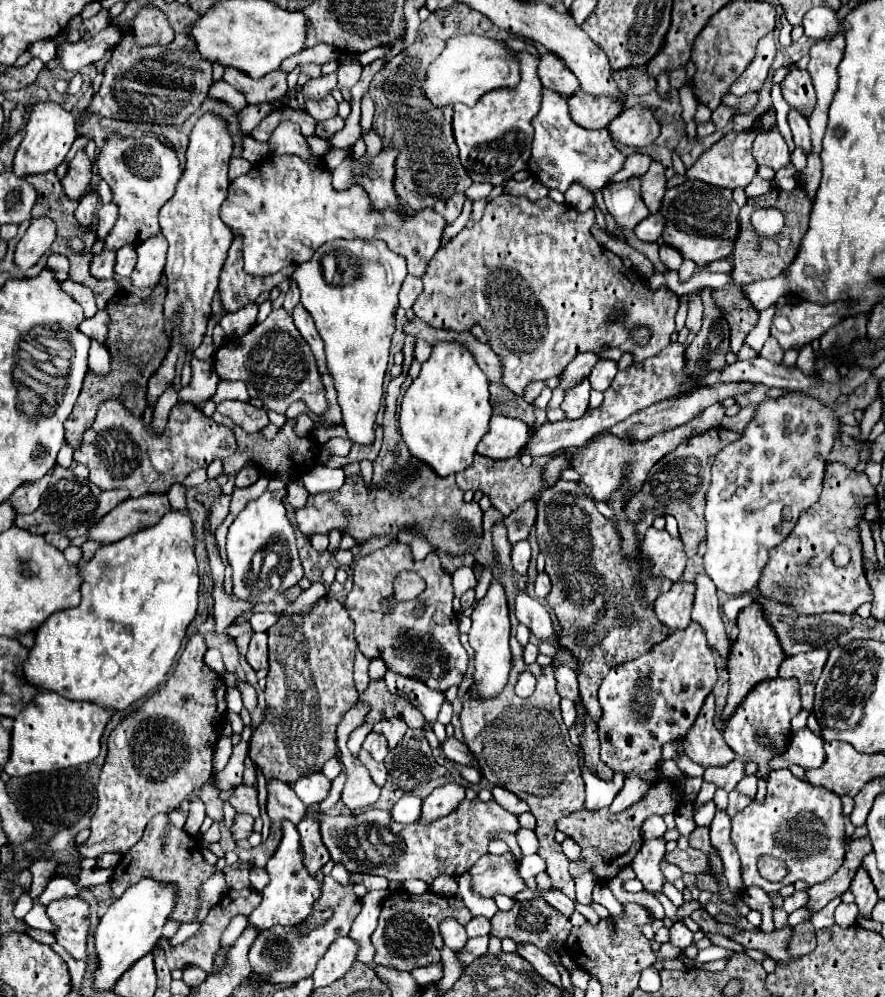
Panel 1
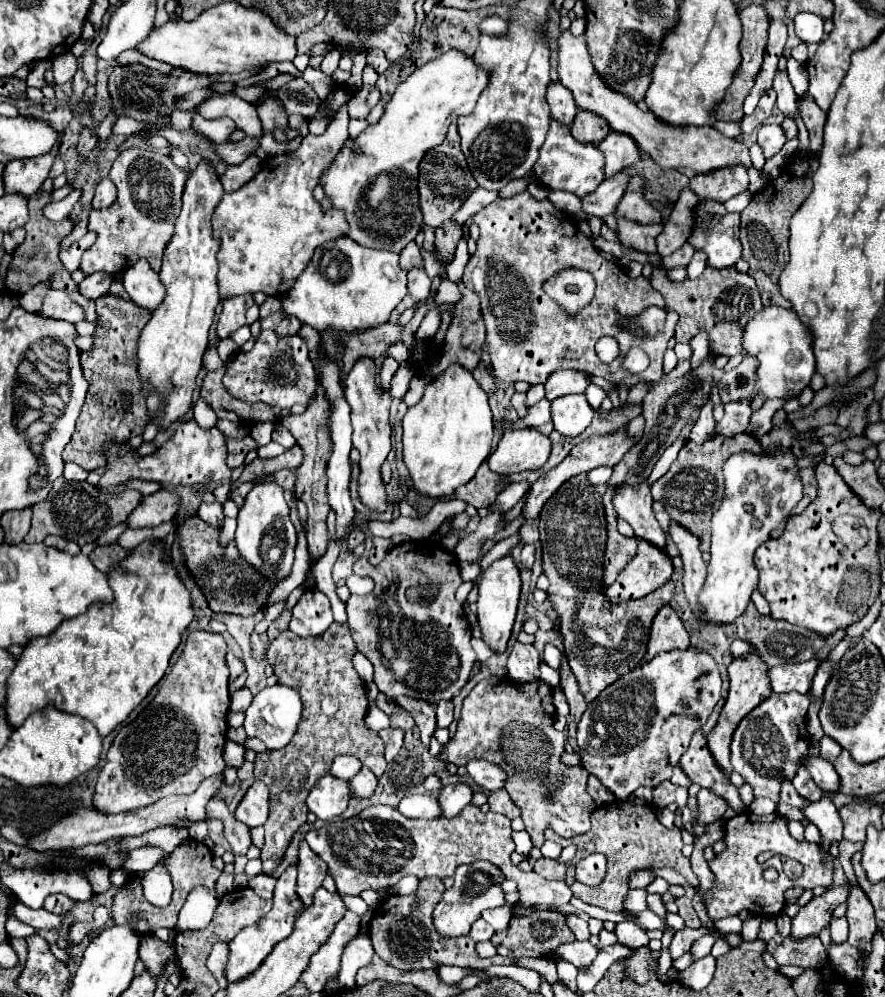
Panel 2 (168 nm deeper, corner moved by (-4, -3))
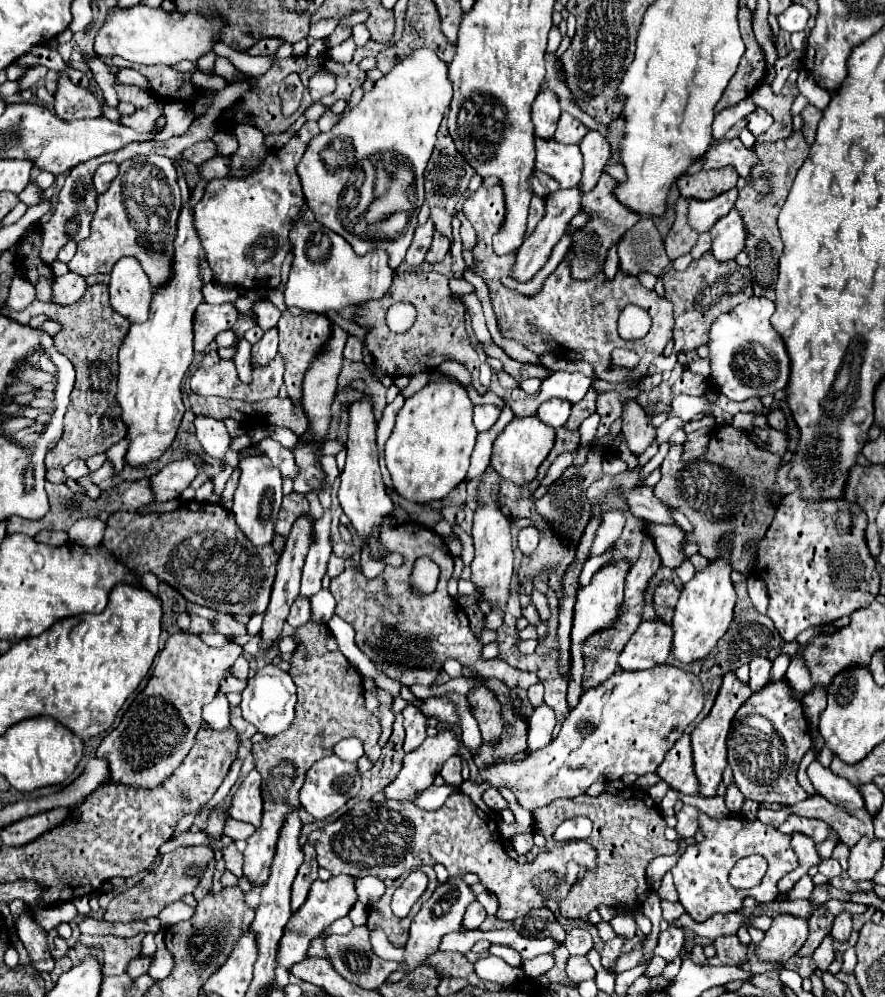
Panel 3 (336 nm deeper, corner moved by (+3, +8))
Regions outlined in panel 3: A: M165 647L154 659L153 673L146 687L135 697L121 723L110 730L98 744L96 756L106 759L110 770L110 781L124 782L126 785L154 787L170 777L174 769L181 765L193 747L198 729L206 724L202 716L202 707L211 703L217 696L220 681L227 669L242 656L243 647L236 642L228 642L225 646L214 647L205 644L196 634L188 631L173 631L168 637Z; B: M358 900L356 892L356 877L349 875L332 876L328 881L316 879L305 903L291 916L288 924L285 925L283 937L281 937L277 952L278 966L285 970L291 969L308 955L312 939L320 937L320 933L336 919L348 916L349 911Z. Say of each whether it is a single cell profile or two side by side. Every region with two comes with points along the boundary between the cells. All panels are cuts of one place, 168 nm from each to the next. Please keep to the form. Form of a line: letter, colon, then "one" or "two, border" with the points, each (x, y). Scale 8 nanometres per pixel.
A: one
B: one

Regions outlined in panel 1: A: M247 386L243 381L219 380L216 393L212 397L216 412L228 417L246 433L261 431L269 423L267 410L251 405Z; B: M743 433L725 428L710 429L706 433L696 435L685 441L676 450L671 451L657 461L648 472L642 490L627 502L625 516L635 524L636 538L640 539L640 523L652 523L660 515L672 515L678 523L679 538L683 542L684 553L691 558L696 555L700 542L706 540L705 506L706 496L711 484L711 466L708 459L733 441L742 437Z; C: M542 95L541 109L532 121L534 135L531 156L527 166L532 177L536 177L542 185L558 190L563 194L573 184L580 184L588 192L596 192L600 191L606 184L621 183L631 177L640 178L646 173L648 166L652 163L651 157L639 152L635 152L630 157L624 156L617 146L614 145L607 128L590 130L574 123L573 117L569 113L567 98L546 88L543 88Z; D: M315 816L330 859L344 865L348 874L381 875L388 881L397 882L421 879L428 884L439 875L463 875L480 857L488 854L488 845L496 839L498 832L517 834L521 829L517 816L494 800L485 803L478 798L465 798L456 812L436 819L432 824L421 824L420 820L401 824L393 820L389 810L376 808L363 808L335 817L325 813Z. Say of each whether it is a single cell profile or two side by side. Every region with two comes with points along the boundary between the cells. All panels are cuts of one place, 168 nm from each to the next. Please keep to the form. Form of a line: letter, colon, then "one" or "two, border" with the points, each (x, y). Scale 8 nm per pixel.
A: two, border (247, 401), (226, 399), (217, 405)
B: one
C: two, border (627, 157), (619, 170), (607, 181), (608, 183)
D: one

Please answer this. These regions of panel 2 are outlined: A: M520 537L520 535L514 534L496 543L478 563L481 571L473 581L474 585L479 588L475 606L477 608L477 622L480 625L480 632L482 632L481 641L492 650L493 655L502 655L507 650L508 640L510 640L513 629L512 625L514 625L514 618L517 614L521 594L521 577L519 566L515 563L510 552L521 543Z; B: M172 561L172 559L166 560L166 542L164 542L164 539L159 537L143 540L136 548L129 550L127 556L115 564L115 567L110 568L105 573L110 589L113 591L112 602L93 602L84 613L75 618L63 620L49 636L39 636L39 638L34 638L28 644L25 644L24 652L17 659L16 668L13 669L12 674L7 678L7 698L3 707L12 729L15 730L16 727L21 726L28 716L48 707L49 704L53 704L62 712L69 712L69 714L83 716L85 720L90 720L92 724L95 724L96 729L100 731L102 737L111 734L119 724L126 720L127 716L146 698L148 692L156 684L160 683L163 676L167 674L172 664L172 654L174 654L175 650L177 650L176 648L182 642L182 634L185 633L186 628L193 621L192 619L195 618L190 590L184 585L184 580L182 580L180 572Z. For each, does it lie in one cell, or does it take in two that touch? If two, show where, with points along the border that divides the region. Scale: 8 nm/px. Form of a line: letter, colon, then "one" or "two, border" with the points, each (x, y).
A: two, border (509, 555), (507, 554), (496, 559), (483, 572), (477, 584)
B: one

